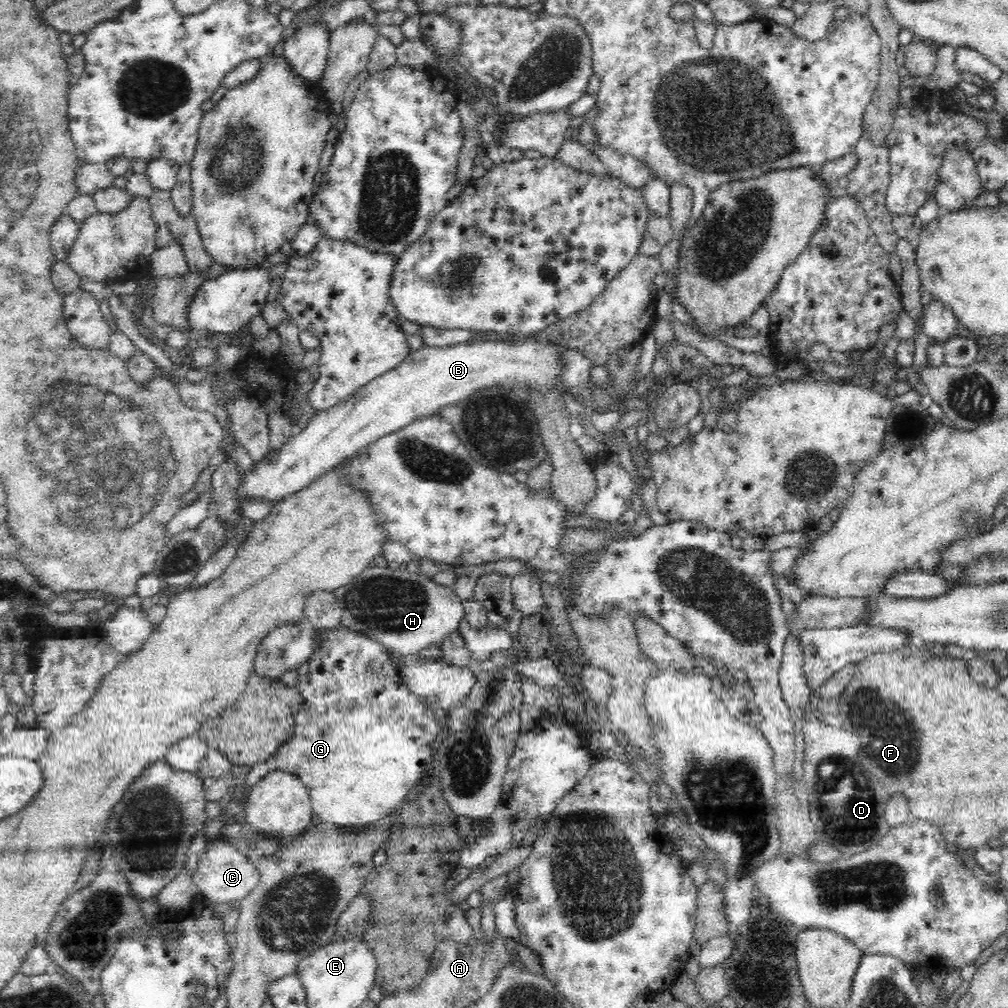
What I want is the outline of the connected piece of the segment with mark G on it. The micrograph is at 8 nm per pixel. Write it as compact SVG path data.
M341 624L331 629L321 629L319 636L323 641L313 655L297 668L297 686L302 691L303 705L300 716L296 718L296 732L282 748L274 754L275 763L279 770L296 775L302 784L308 788L312 801L312 808L317 821L323 821L331 826L366 826L374 823L380 818L386 818L392 810L396 809L411 792L412 788L420 782L426 766L432 762L433 743L439 736L441 726L435 718L435 711L424 699L413 695L408 691L404 679L394 669L394 655L382 646L379 642L372 640L362 633L354 632Z

